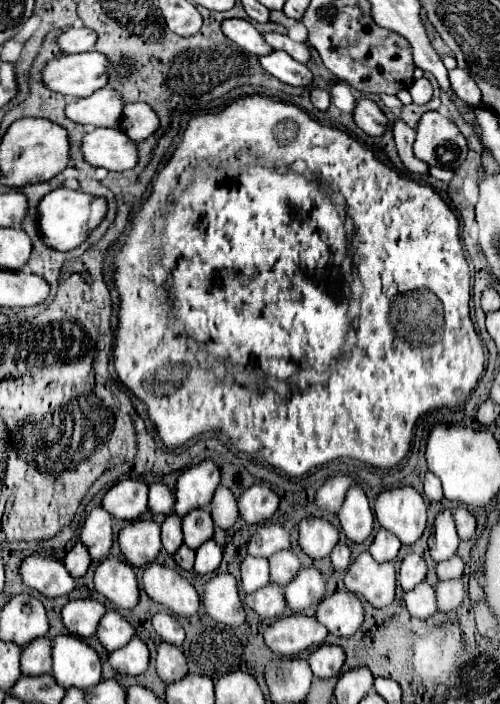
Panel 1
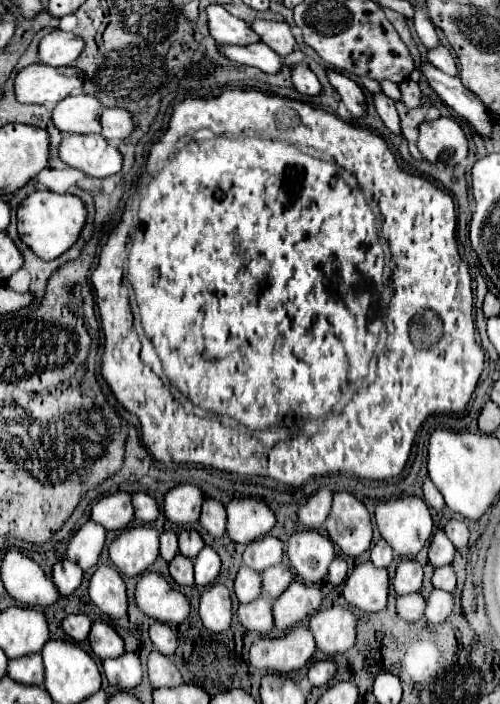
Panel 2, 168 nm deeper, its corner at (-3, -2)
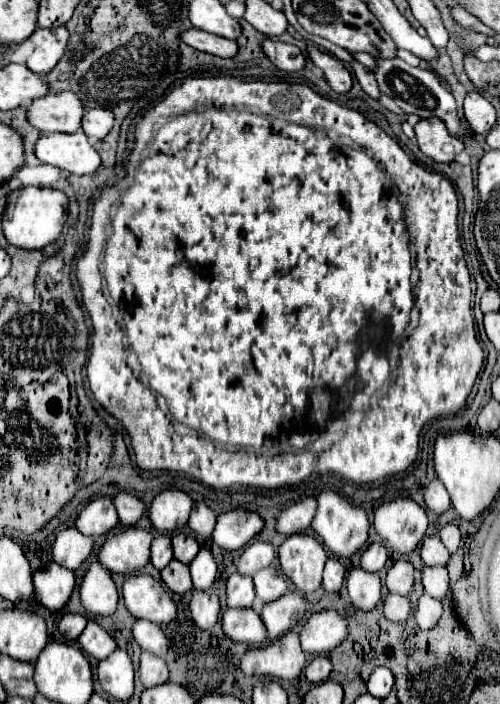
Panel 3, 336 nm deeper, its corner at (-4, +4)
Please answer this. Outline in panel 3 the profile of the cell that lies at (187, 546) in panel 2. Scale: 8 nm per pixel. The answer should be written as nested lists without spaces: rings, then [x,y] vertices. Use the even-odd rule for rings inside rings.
[[[176,534],[176,536],[172,536],[172,550],[174,550],[174,558],[176,560],[180,560],[184,564],[190,564],[192,558],[198,554],[200,544],[196,542],[194,536]]]

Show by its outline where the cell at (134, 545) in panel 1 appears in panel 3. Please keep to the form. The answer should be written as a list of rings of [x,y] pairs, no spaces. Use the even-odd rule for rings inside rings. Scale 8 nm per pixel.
[[[138,526],[124,528],[110,536],[98,552],[98,560],[110,572],[128,574],[144,568],[150,562],[150,544],[154,536]]]

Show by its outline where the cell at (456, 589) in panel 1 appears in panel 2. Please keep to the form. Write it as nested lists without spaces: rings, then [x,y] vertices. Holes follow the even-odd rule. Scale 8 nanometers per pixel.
[[[433,590],[431,596],[427,598],[427,608],[425,608],[425,620],[427,624],[441,624],[449,618],[453,610],[453,594]]]

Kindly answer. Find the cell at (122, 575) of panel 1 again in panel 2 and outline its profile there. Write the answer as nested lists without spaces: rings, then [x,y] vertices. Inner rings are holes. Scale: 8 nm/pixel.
[[[99,566],[95,570],[89,582],[89,598],[111,618],[127,612],[127,588],[123,576],[113,566]]]

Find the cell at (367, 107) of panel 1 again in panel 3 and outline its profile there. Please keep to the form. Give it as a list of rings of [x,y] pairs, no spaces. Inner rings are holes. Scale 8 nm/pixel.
[[[308,48],[308,54],[310,54],[312,64],[322,68],[322,72],[326,74],[326,80],[334,92],[346,94],[352,90],[352,74],[338,58],[334,58],[326,52],[320,52],[318,48]]]

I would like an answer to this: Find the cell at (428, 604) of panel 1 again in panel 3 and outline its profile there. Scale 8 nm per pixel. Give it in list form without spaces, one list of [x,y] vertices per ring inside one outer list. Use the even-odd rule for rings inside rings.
[[[390,594],[386,600],[384,600],[384,614],[388,620],[394,620],[394,622],[406,622],[408,616],[412,612],[412,602],[410,598],[406,596],[396,596],[396,594]]]

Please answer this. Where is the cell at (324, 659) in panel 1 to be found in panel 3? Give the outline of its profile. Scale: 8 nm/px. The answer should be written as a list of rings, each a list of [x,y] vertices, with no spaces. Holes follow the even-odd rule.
[[[318,656],[318,658],[314,658],[314,660],[306,666],[306,678],[308,678],[308,682],[318,684],[318,682],[328,680],[330,670],[332,670],[330,660],[328,660],[326,656]]]

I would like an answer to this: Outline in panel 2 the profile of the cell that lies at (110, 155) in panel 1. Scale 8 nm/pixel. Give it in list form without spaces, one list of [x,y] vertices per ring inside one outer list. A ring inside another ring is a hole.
[[[67,134],[59,144],[59,158],[91,178],[107,178],[121,170],[121,154],[101,134]]]

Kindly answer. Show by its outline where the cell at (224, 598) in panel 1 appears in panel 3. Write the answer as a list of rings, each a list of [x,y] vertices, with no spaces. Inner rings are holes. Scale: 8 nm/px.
[[[194,592],[190,612],[202,630],[210,630],[220,618],[220,598],[214,592]]]

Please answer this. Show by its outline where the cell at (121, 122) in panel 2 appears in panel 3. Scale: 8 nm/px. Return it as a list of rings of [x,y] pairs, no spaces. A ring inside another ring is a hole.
[[[94,108],[84,114],[82,130],[88,134],[90,140],[102,140],[114,126],[114,112],[108,108]]]

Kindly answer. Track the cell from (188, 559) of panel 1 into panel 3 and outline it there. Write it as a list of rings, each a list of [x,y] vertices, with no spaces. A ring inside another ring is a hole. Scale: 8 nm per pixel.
[[[172,560],[162,572],[162,582],[176,594],[184,594],[186,590],[192,588],[192,578],[190,578],[190,568],[188,564],[180,564],[180,560]]]

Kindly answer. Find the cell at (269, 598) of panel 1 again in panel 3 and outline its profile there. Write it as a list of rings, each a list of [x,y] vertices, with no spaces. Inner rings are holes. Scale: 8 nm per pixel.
[[[228,608],[222,614],[224,632],[234,642],[244,642],[248,646],[260,646],[266,642],[264,622],[260,620],[260,612],[254,608]]]

